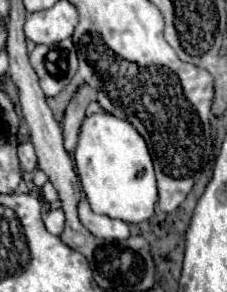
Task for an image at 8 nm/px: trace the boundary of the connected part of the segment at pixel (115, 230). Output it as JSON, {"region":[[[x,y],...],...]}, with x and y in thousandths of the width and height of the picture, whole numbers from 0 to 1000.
{"region":[[[374,682],[348,695],[348,750],[419,812],[445,812],[445,818],[542,825],[542,818],[559,818],[577,805],[559,764],[542,764],[524,750],[480,750],[463,736],[410,729]]]}

